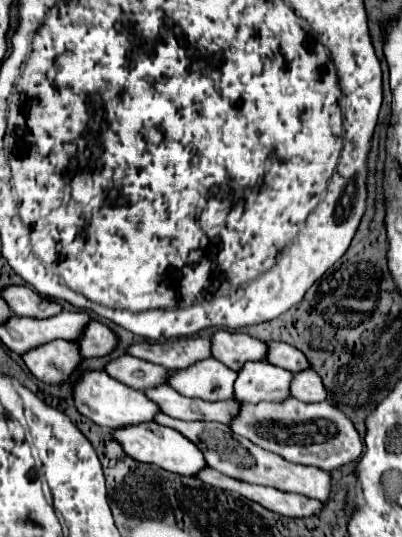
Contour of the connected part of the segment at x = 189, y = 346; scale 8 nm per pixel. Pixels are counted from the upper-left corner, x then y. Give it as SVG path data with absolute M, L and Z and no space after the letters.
M190 337L190 339L174 339L166 343L134 343L128 347L128 355L158 363L166 369L184 369L200 359L210 357L210 339L206 337Z

